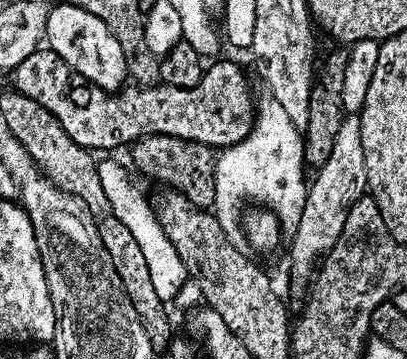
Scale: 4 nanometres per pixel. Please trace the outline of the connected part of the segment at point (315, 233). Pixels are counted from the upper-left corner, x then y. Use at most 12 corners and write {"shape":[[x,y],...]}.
{"shape":[[358,117],[314,171],[291,238],[302,295],[368,193]]}

